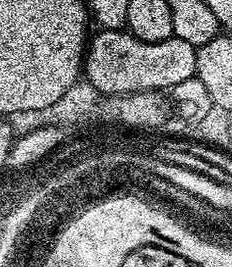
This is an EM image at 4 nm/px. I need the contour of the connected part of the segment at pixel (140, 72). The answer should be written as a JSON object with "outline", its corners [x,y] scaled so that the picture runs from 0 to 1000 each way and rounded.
{"outline":[[[513,109],[409,124],[371,172],[358,281],[440,356],[483,363],[625,341],[737,341],[772,311],[845,285],[849,180],[815,154],[737,139],[720,154],[616,157],[552,112]]]}

